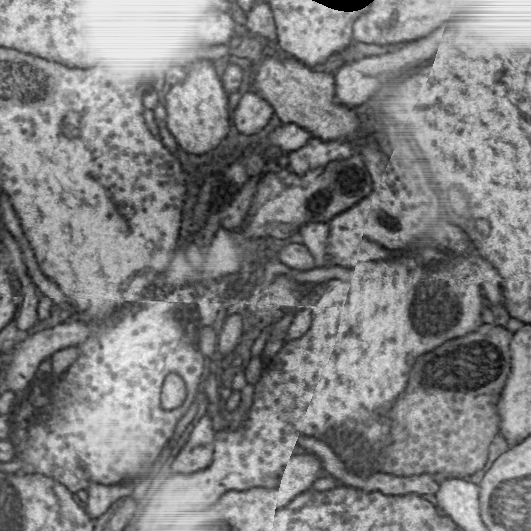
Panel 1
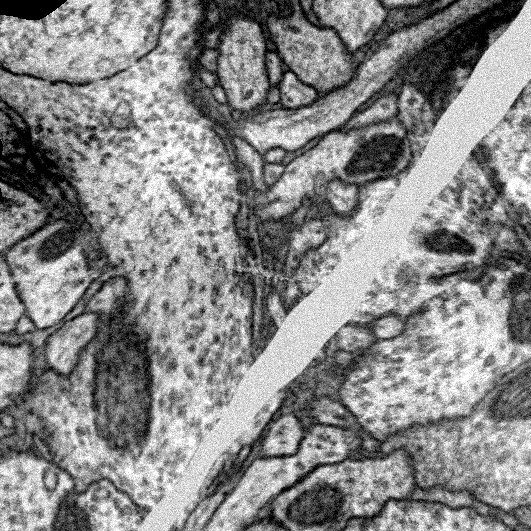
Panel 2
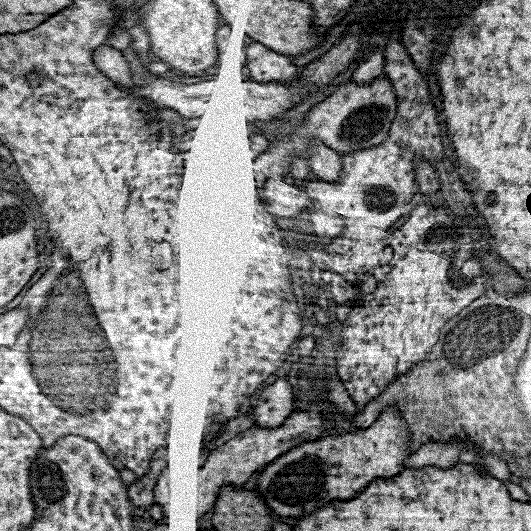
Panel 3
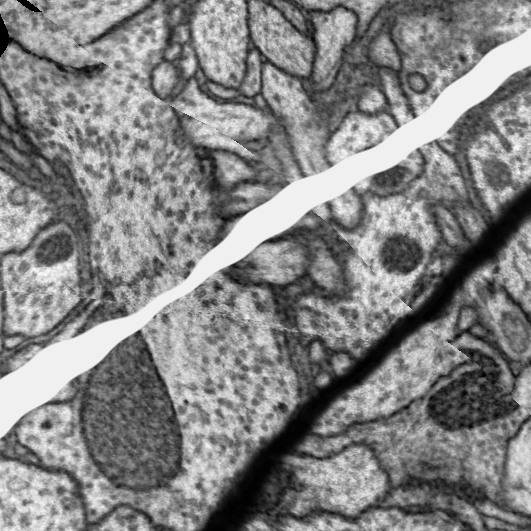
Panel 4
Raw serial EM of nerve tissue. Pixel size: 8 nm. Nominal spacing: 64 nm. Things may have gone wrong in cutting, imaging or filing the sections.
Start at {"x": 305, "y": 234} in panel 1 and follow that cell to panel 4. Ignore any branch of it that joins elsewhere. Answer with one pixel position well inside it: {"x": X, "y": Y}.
{"x": 307, "y": 120}

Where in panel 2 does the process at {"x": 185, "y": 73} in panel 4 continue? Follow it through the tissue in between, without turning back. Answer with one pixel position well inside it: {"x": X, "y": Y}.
{"x": 209, "y": 60}

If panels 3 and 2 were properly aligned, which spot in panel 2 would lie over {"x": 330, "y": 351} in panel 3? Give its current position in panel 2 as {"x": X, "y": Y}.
{"x": 337, "y": 390}

